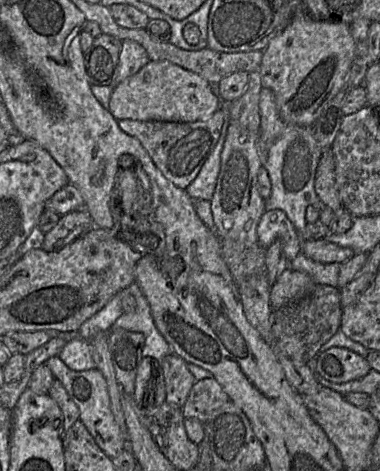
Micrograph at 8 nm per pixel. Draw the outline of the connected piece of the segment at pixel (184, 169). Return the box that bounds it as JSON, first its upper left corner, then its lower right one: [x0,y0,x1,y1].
[117,102,230,189]

